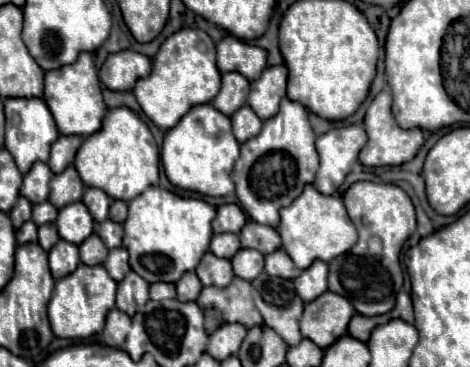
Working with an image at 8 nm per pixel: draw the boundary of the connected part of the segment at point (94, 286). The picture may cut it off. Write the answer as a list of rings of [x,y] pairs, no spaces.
[[[81,264],[71,276],[59,280],[47,306],[53,334],[57,338],[89,338],[101,332],[107,312],[115,308],[115,288],[115,280],[107,276],[107,270],[103,266]]]

